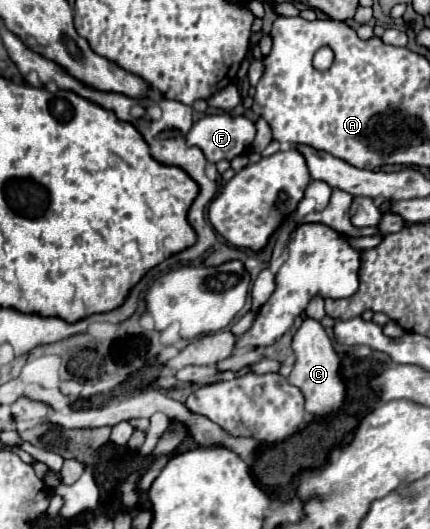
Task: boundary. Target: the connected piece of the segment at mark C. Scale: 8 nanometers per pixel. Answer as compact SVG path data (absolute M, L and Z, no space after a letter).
M305 317L301 327L293 337L293 351L295 351L295 365L291 375L287 377L291 385L299 387L305 397L305 411L311 415L325 415L339 409L345 401L345 383L339 375L339 357L331 347L331 339L327 337L325 329L319 321Z

